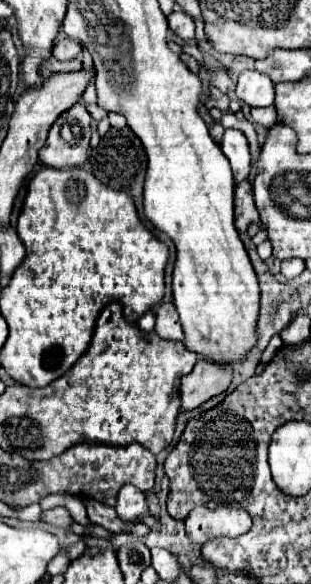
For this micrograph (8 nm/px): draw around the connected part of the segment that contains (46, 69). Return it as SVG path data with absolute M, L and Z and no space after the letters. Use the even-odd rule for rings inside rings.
M47 57L41 61L39 65L39 73L43 79L51 77L53 73L59 73L59 71L75 71L75 69L81 69L81 59L69 59L69 61L59 61L55 57Z

